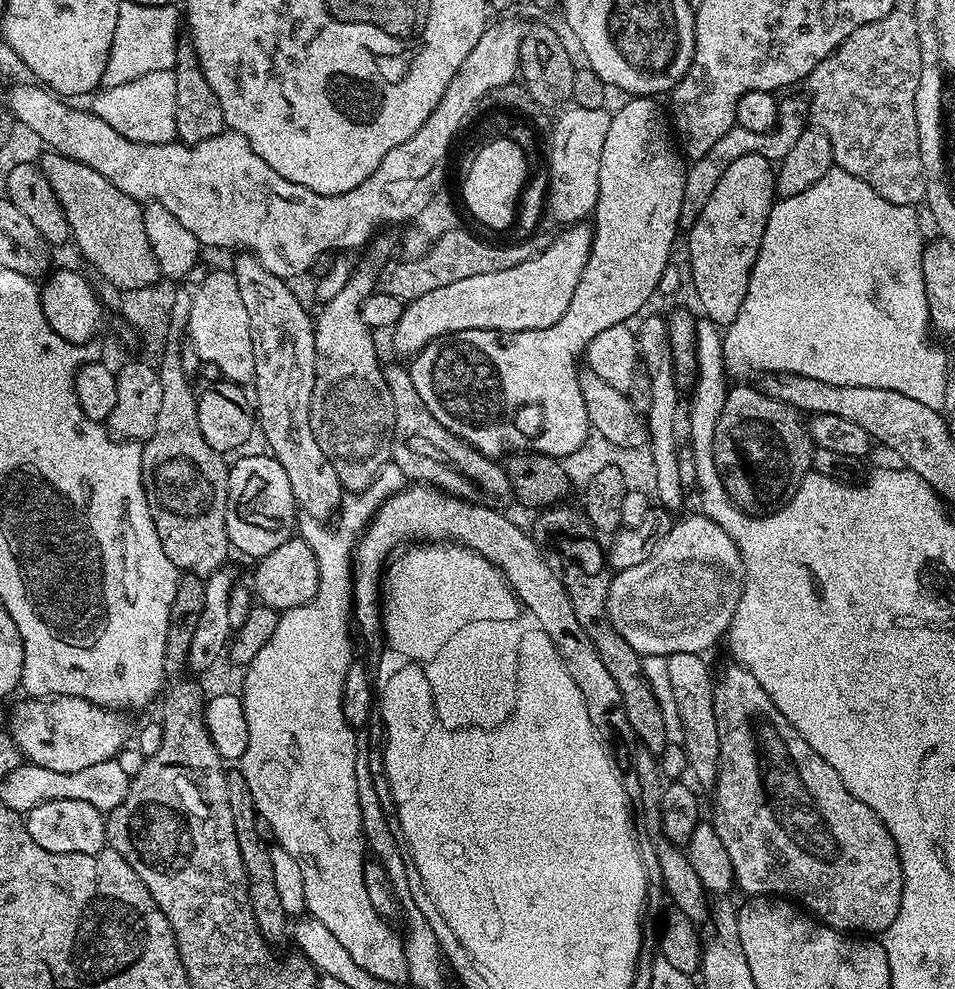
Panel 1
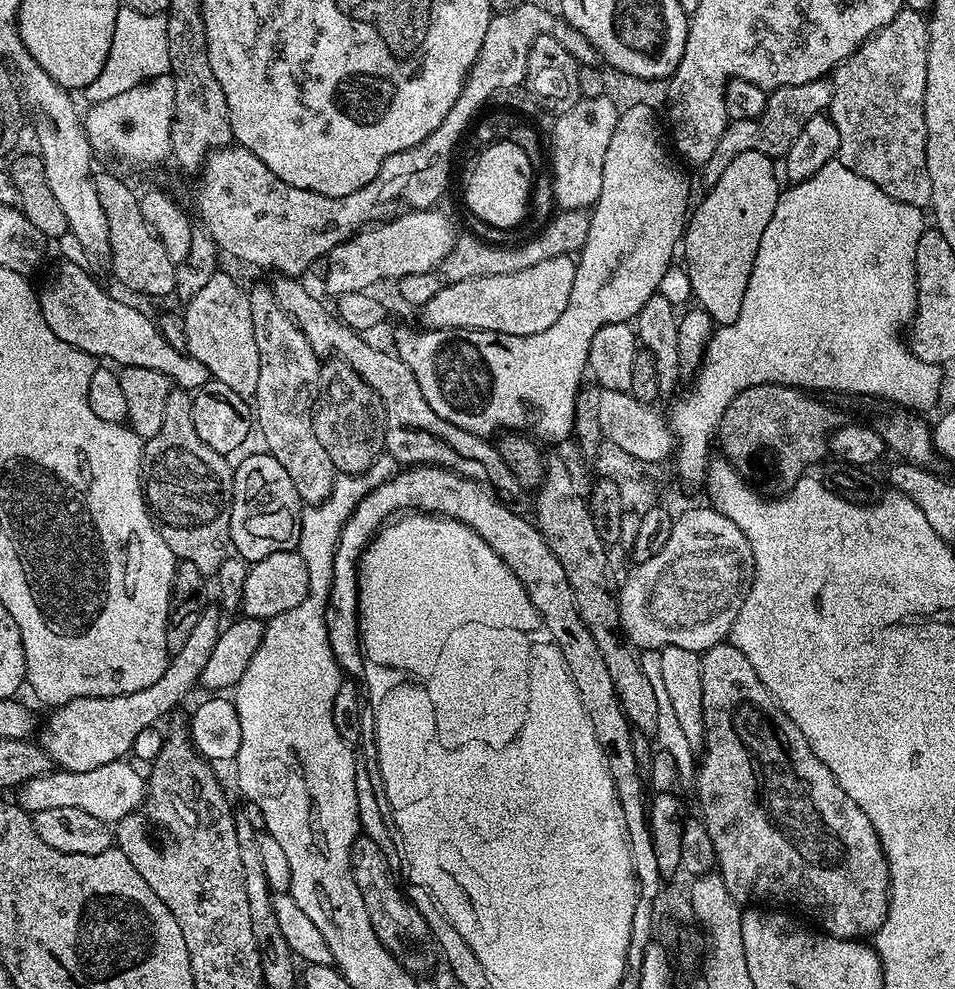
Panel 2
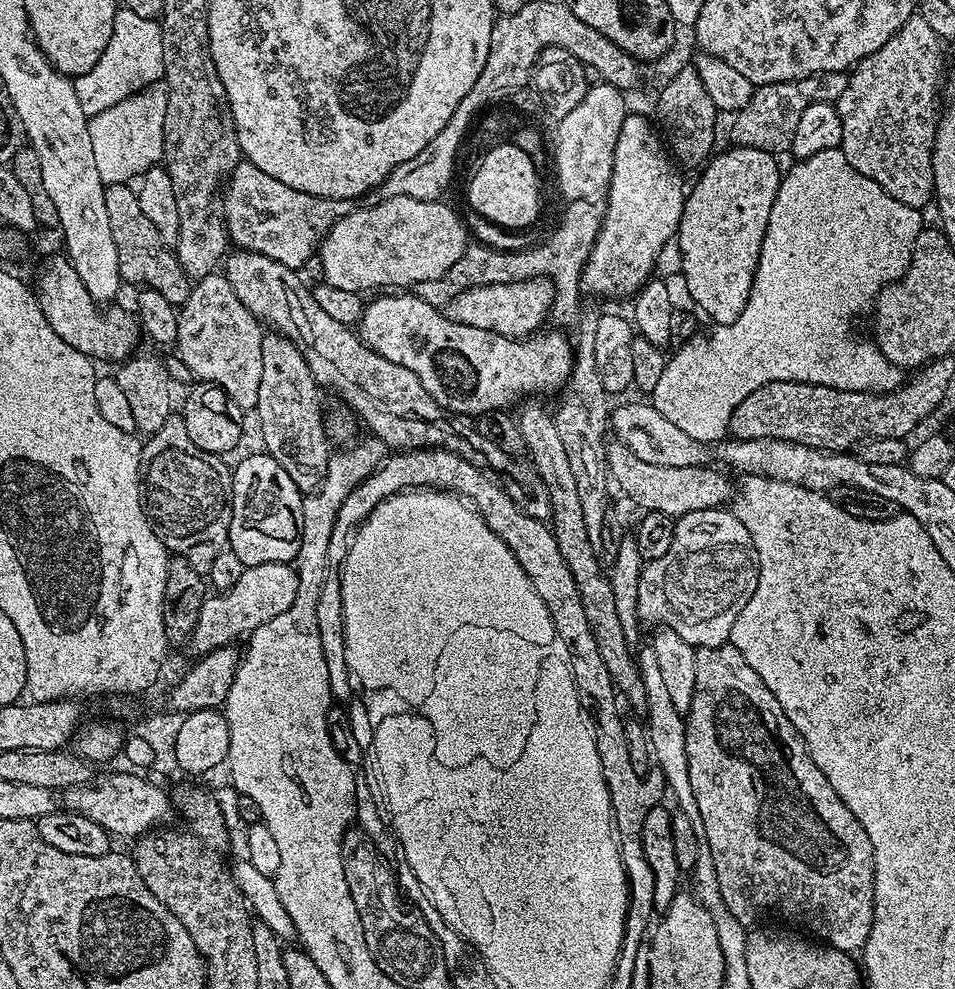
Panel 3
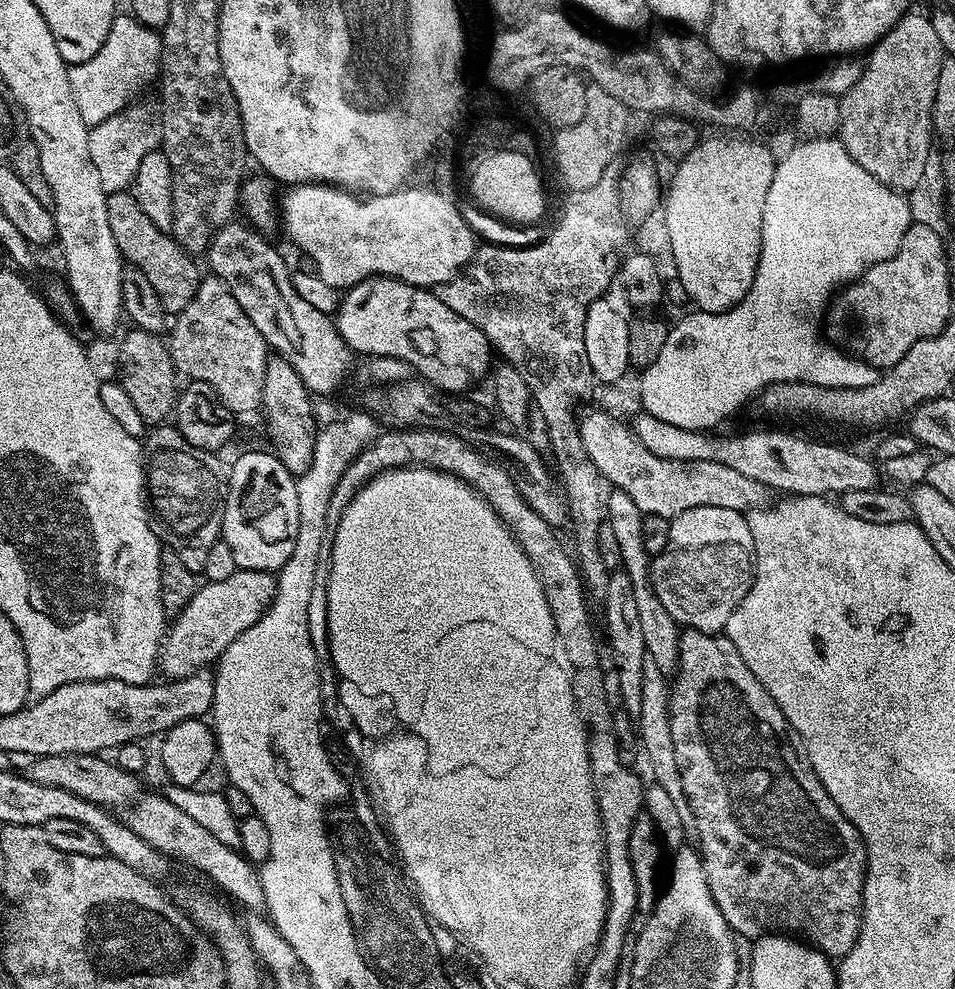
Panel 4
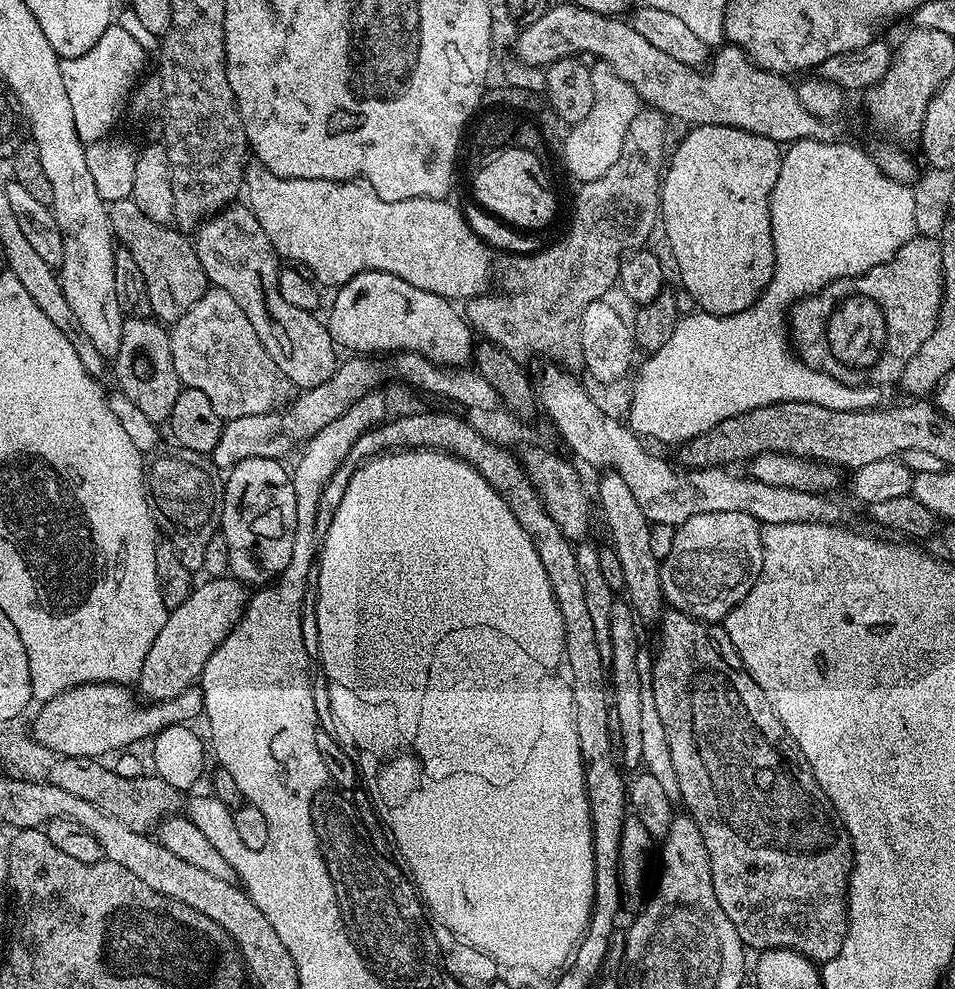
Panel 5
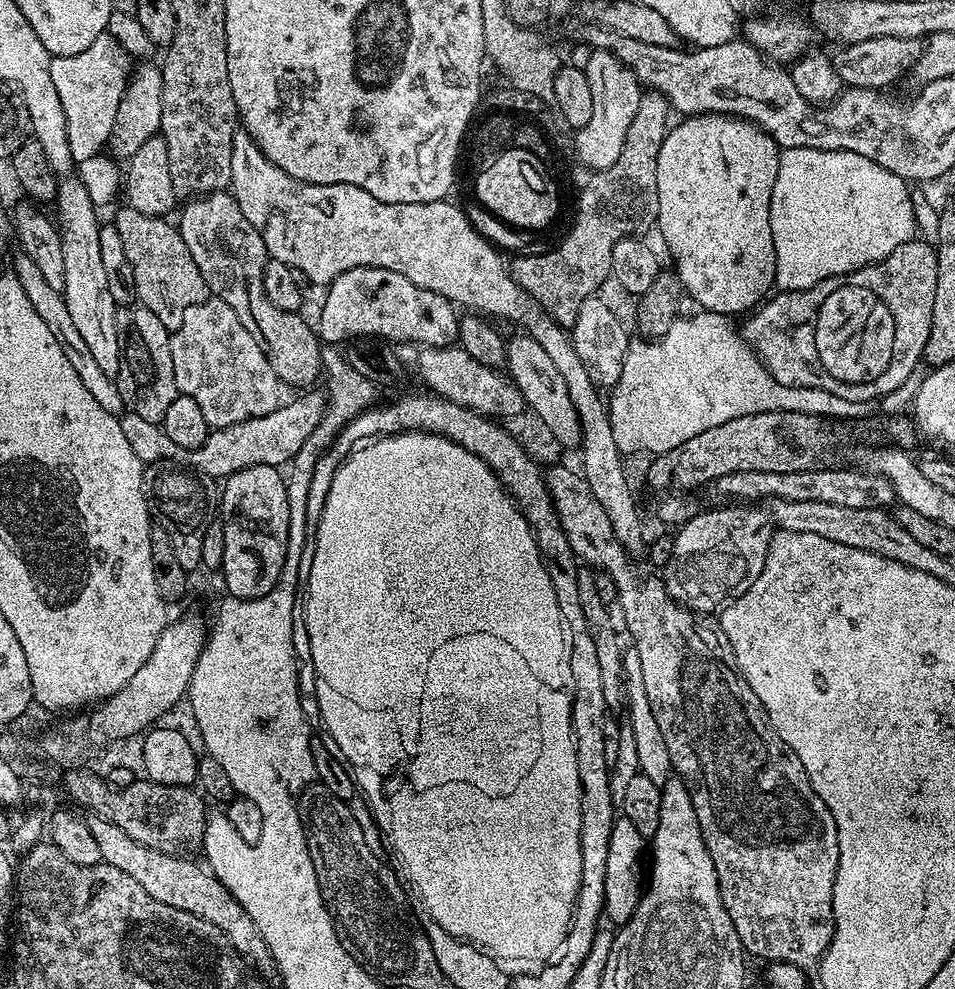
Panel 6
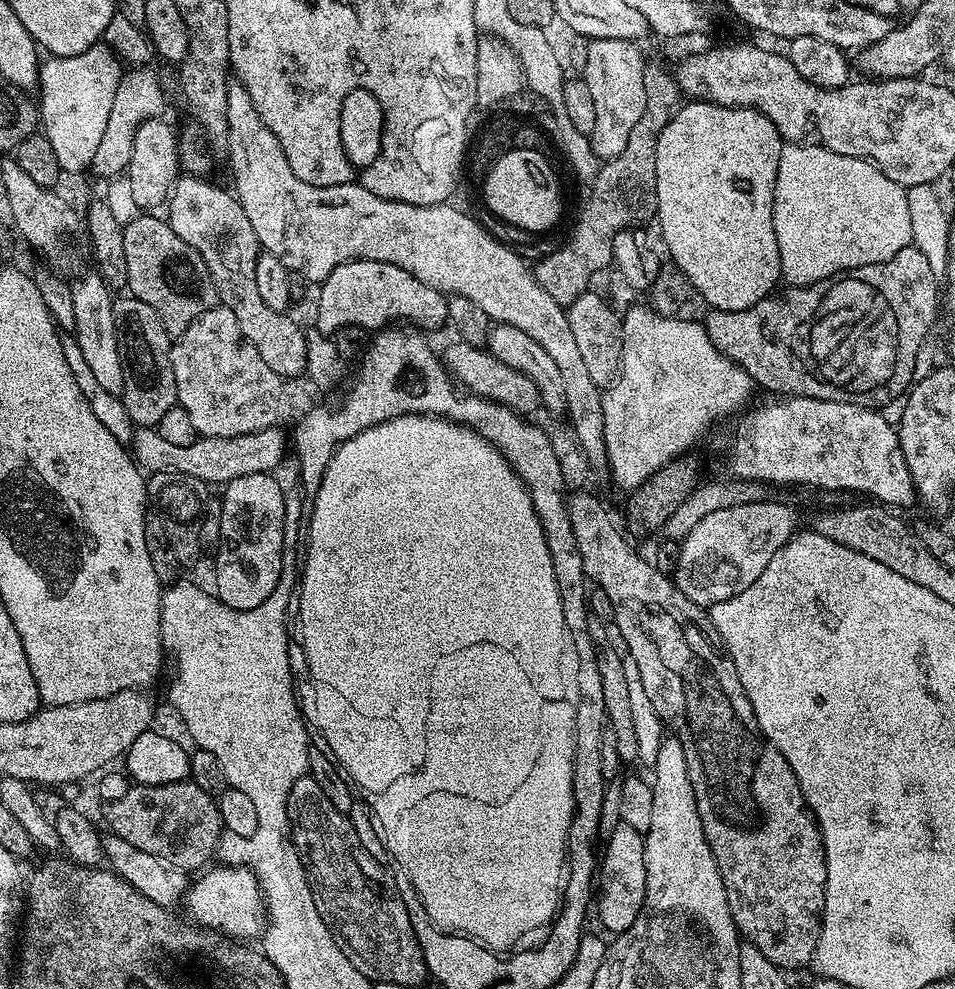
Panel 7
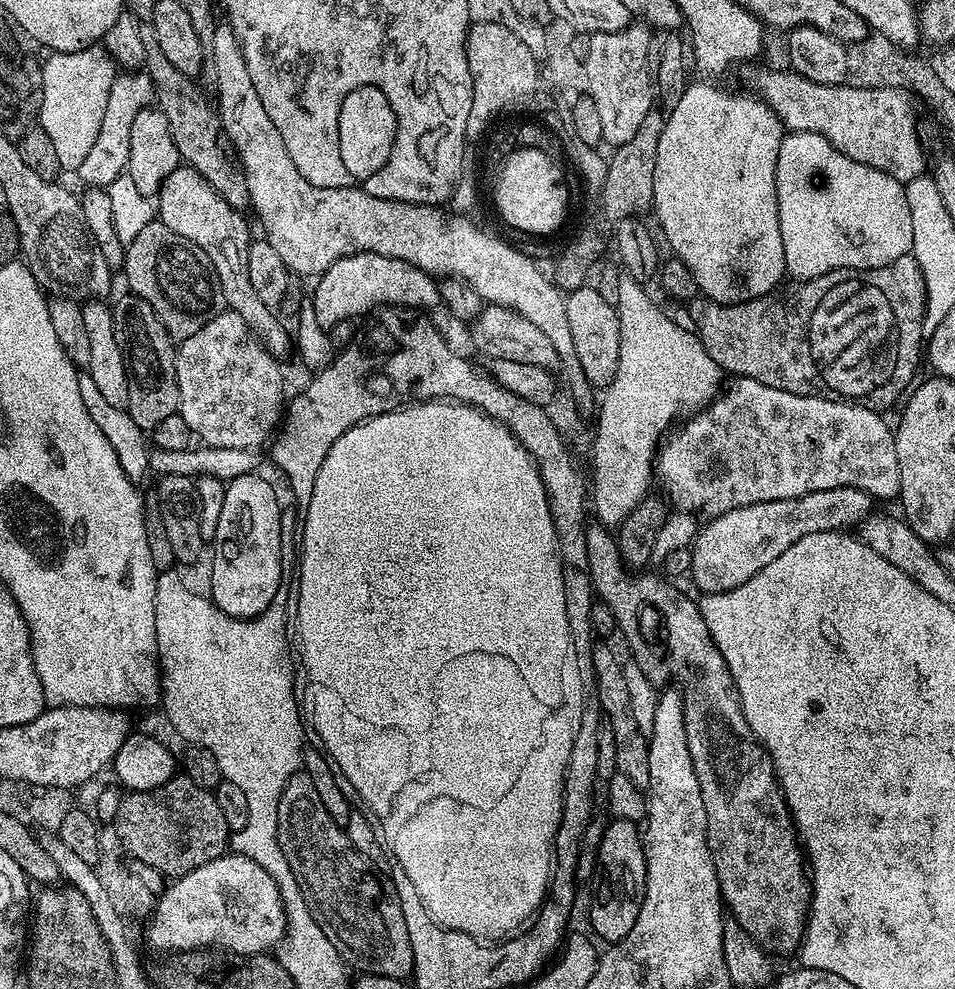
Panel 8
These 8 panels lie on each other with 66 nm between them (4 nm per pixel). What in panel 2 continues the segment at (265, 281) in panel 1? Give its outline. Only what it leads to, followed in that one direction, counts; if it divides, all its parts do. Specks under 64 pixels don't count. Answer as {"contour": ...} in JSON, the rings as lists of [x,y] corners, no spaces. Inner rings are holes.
{"contour":[[[256,284],[248,292],[250,318],[254,318],[254,342],[258,342],[258,390],[254,397],[254,420],[264,435],[263,447],[282,462],[301,501],[311,506],[330,498],[338,475],[334,463],[314,434],[312,425],[319,390],[321,357],[306,340],[306,334],[276,297],[275,291]]]}

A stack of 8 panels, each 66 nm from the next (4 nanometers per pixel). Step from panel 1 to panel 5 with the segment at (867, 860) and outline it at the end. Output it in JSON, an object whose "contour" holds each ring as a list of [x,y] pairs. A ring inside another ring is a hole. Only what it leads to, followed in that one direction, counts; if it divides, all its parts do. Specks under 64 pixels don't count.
{"contour":[[[668,610],[658,621],[660,628],[660,649],[652,656],[652,682],[654,690],[654,706],[658,706],[658,718],[662,718],[662,726],[666,730],[666,742],[670,742],[670,761],[674,762],[674,771],[678,778],[680,800],[685,804],[687,815],[698,826],[702,834],[702,842],[706,846],[706,854],[710,858],[710,874],[714,882],[714,894],[718,898],[718,906],[726,910],[726,918],[734,922],[734,930],[738,930],[738,938],[749,949],[789,948],[813,962],[823,962],[834,958],[838,950],[842,950],[842,942],[848,929],[848,876],[852,873],[852,844],[844,824],[840,821],[832,803],[818,786],[802,750],[798,750],[798,742],[790,738],[786,726],[774,714],[766,694],[750,678],[744,668],[742,658],[730,642],[726,630],[716,622],[696,620],[684,612]]]}

